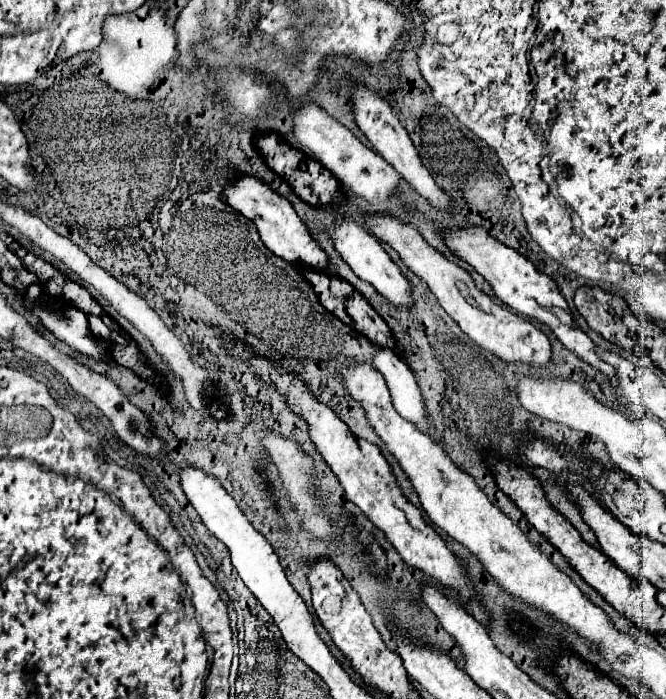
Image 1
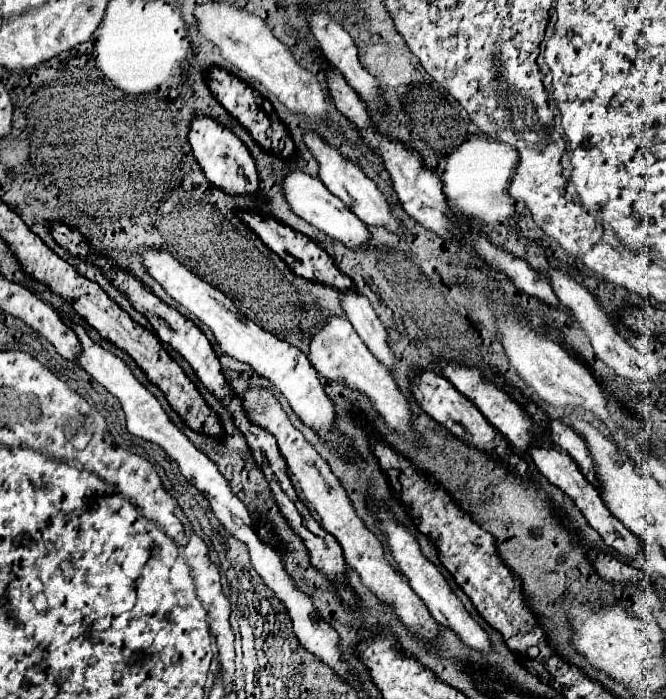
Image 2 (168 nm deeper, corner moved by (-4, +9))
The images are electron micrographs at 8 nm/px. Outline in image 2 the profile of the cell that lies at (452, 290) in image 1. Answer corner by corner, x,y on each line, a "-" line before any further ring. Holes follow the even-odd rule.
304,132
304,144
308,146
310,154
318,160
320,164
320,180
322,184
334,194
338,196
362,222
366,224
374,224
374,226
386,226
392,232
402,232
402,224
394,218
394,214
390,212
390,206
384,198
384,194
376,188
376,184
358,168
358,164
354,164
352,160
344,158
336,148
332,148
320,134
316,132

